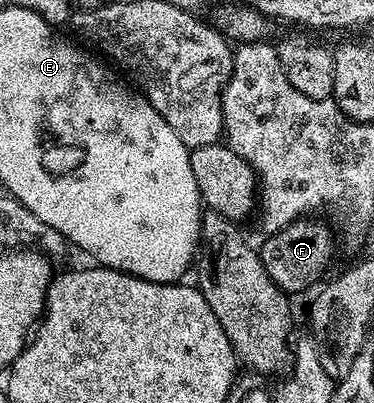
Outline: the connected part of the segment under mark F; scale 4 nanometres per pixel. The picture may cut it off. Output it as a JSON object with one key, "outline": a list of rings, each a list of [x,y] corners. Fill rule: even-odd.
{"outline":[[[316,217],[295,219],[281,231],[271,232],[267,238],[264,244],[259,244],[258,250],[262,265],[266,265],[266,273],[270,273],[274,285],[278,285],[285,293],[293,293],[292,291],[304,291],[307,287],[315,288],[321,282],[320,274],[327,269],[328,262],[332,259],[332,231],[326,224],[319,223]]]}

